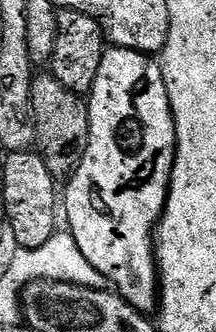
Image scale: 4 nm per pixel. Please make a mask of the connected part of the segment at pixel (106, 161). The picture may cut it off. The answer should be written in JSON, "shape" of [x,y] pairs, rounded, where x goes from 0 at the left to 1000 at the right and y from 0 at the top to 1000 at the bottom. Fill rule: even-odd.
{"shape":[[[505,142],[472,175],[472,199],[454,199],[454,235],[435,247],[417,286],[403,292],[407,352],[417,355],[417,416],[352,515],[310,545],[315,569],[287,578],[287,639],[315,648],[310,696],[361,729],[361,747],[426,801],[481,831],[486,846],[532,877],[556,883],[588,916],[620,922],[671,946],[704,946],[731,928],[731,810],[722,804],[722,753],[713,744],[713,702],[741,669],[741,648],[778,614],[778,563],[796,557],[796,503],[815,485],[815,370],[796,352],[796,322],[778,292],[778,244],[764,208],[745,205],[718,178],[671,160],[625,157],[597,145]]]}

